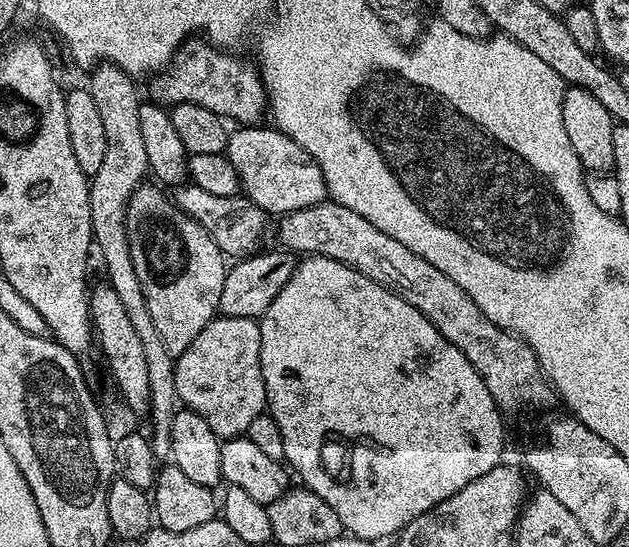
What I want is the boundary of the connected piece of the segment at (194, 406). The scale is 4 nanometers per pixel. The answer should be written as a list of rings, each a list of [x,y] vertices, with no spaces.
[[[216,316],[209,325],[201,328],[201,336],[185,348],[175,359],[175,375],[177,376],[177,392],[180,403],[191,410],[221,440],[237,438],[248,433],[247,430],[259,418],[259,413],[267,410],[267,393],[265,380],[261,376],[261,332],[259,322],[254,318],[225,318]]]

